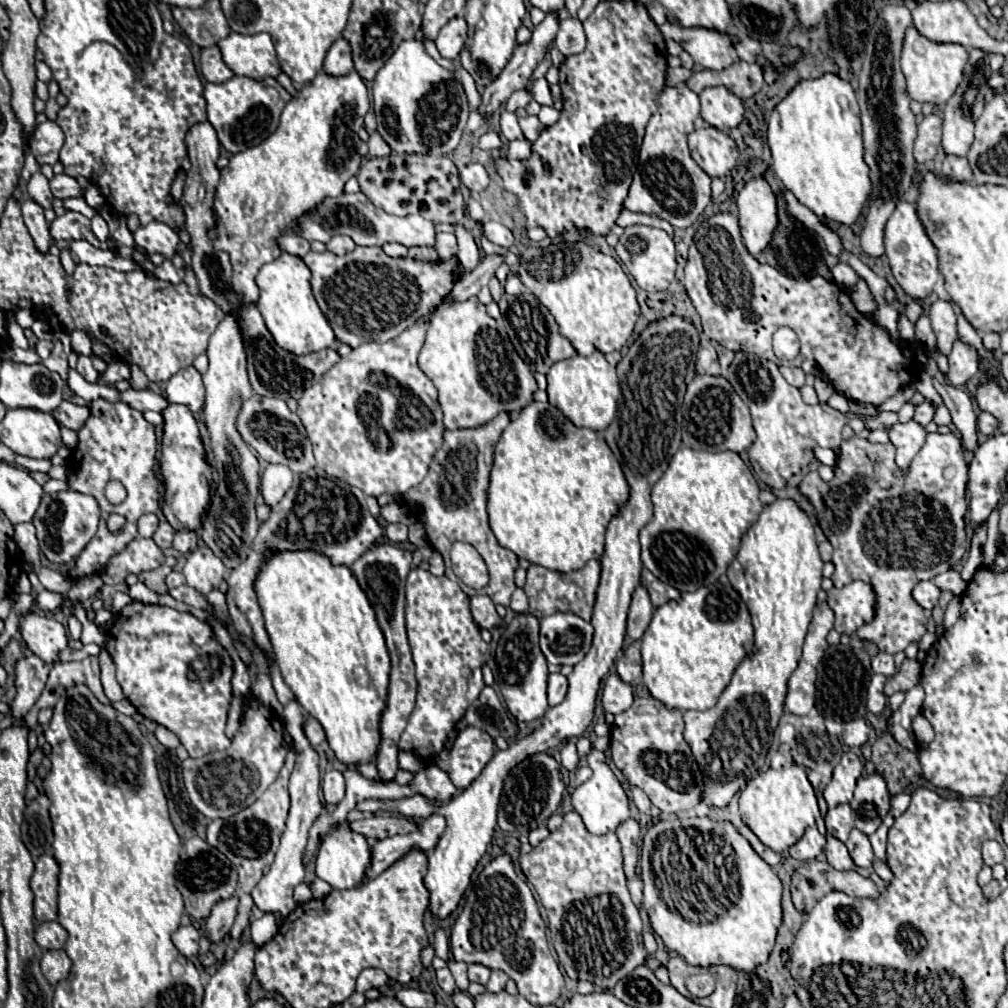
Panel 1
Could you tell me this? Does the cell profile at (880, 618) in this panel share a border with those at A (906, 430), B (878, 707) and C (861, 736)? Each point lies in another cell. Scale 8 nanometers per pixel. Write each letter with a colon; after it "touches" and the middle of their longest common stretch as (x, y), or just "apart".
A: touches (913, 457)
B: apart
C: apart

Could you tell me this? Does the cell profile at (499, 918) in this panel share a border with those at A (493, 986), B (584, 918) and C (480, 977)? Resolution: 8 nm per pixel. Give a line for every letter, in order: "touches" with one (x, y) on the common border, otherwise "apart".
A: touches (501, 970)
B: touches (546, 927)
C: touches (481, 964)

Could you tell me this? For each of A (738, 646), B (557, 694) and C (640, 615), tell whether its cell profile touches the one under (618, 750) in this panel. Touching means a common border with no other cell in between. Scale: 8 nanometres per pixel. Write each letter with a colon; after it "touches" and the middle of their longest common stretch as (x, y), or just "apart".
A: touches (665, 704)
B: apart
C: apart

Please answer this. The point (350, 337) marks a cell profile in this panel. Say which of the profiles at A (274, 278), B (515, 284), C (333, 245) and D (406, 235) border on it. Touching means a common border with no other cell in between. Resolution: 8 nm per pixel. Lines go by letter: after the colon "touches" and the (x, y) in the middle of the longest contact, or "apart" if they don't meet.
A: touches (317, 301)
B: apart
C: touches (340, 254)
D: touches (369, 246)

